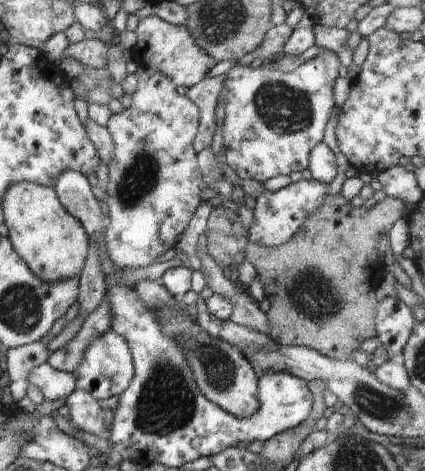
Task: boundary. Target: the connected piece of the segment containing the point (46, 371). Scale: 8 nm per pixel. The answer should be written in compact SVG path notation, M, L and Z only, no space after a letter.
M47 363L35 367L29 374L29 385L39 387L47 402L68 397L77 387L75 377L68 372L61 372L50 367Z

